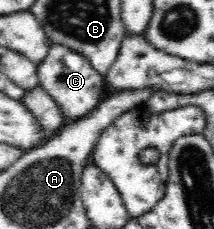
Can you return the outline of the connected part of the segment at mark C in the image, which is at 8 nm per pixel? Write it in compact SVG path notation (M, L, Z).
M52 43L47 56L37 63L37 76L39 87L55 101L63 113L63 119L69 118L71 122L82 119L96 108L106 85L104 76L91 67L85 56L57 43Z

